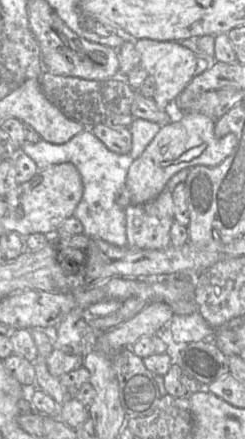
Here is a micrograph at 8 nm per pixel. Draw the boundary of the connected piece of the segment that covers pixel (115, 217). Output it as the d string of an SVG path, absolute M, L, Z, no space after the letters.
M134 118L128 128L132 135L132 148L129 153L123 155L110 151L89 128L85 128L64 144L52 144L41 138L34 144L25 141L20 149L20 152L29 156L36 163L39 171L66 162L76 166L82 179L83 195L73 217L82 223L84 235L101 239L117 247L126 246L127 240L125 210L115 202L115 194L125 184L130 165L141 156L159 132L161 125Z

